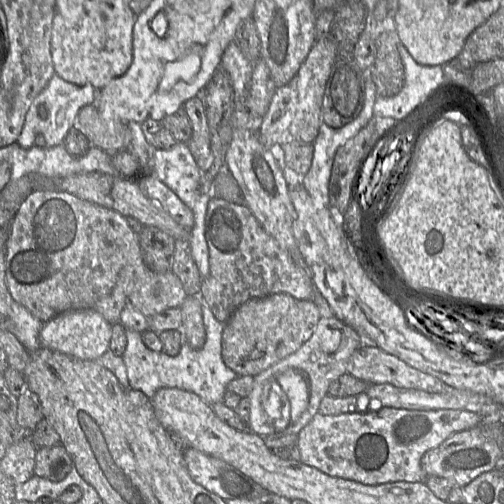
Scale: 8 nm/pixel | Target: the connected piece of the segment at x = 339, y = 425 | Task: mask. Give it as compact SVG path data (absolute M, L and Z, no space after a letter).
M383 407L366 413L323 415L317 413L299 432L300 462L313 466L329 476L354 480L367 485L389 482L425 482L426 473L421 466L424 454L453 434L481 425L481 416L462 409L407 410Z

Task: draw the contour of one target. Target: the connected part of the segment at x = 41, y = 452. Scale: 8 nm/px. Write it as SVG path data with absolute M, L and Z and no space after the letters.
M60 443L52 447L38 447L34 475L50 481L61 481L74 463L66 448Z

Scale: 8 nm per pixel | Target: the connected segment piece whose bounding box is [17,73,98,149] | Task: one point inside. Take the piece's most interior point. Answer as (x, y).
(54, 111)

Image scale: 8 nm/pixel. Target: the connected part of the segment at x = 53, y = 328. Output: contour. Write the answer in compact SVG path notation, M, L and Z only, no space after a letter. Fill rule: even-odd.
M91 309L70 310L43 322L39 340L43 347L81 360L97 360L110 350L112 325L99 312Z

